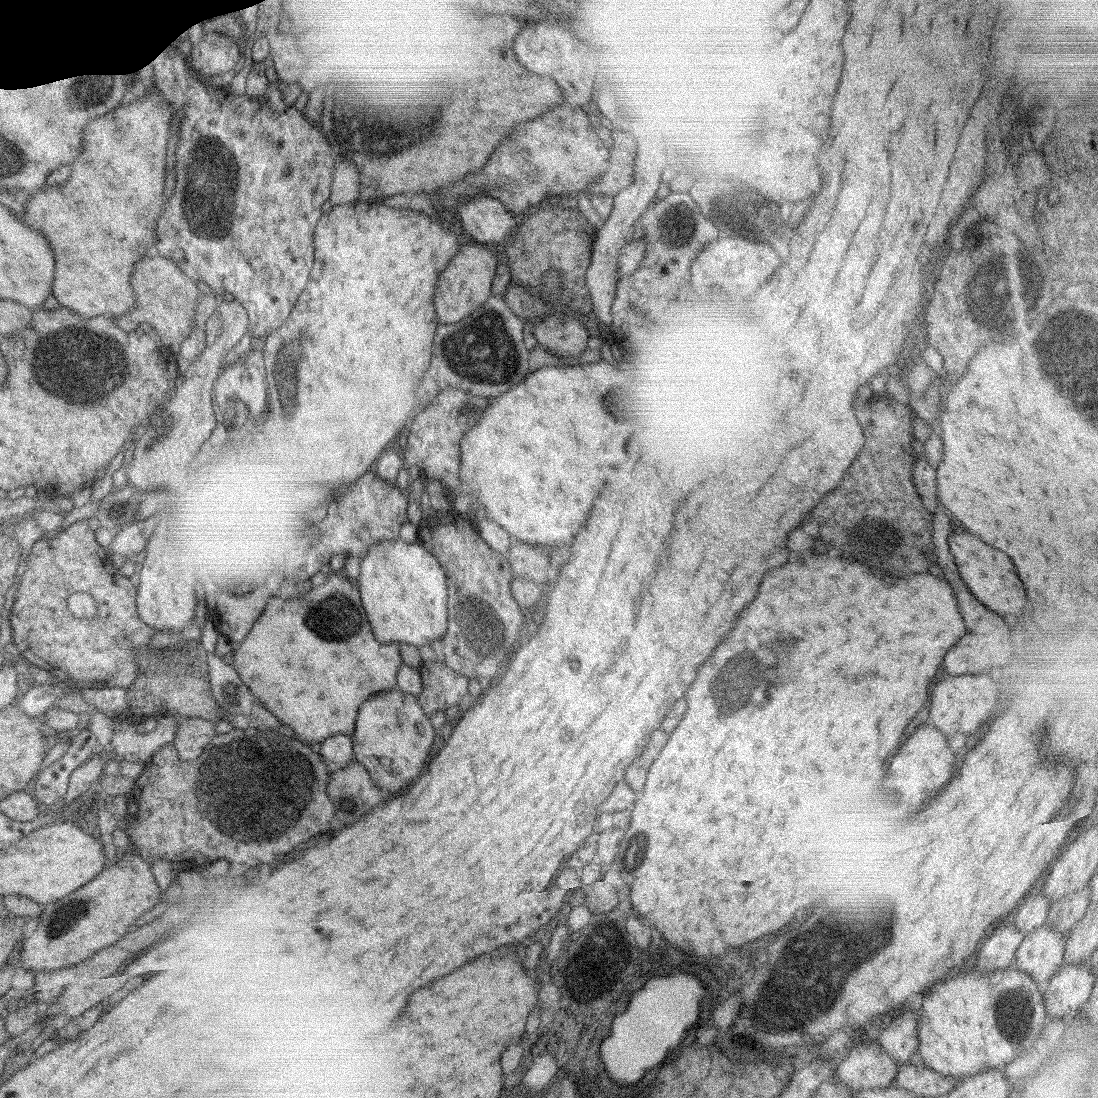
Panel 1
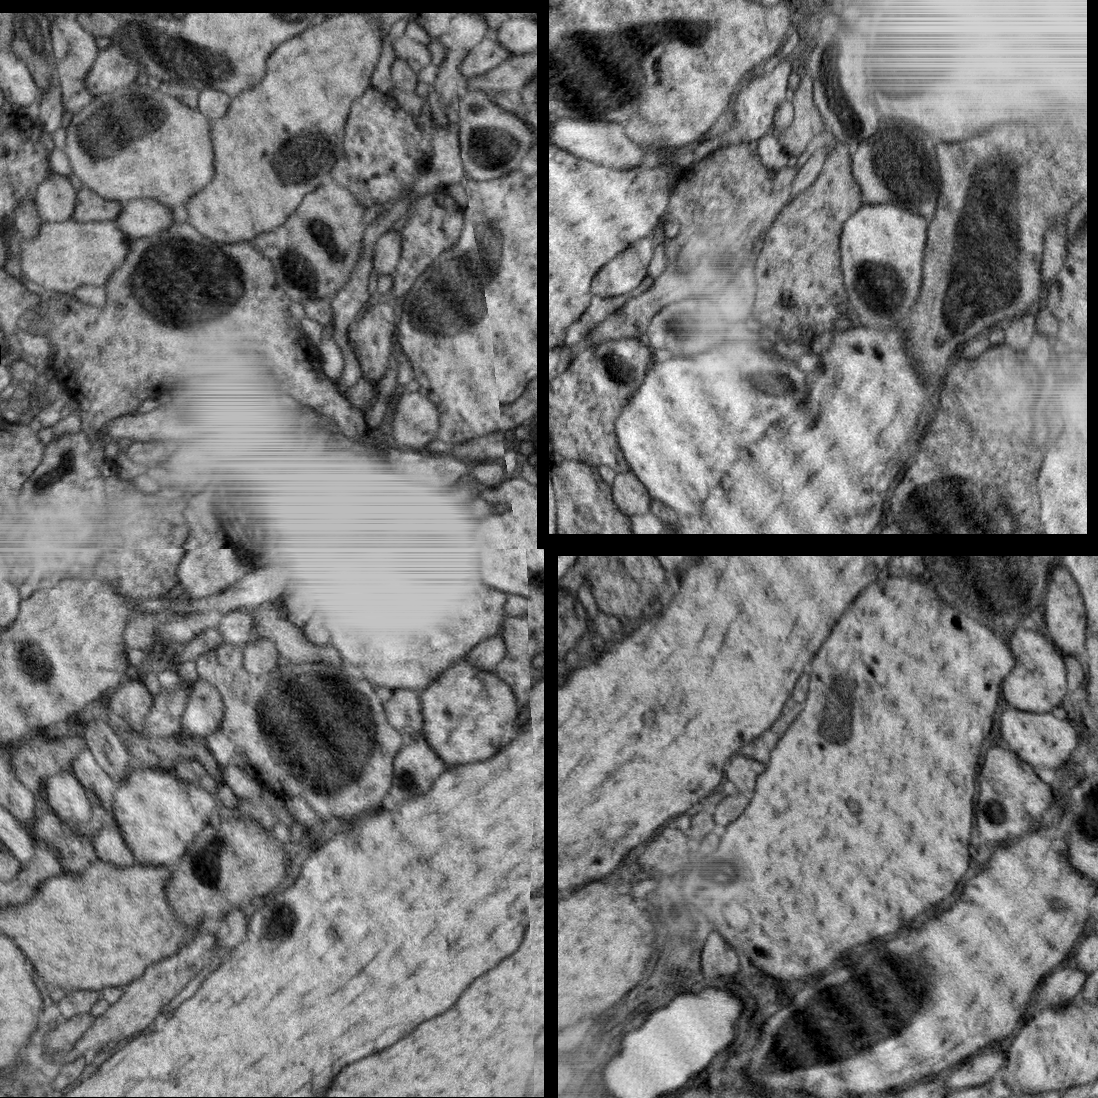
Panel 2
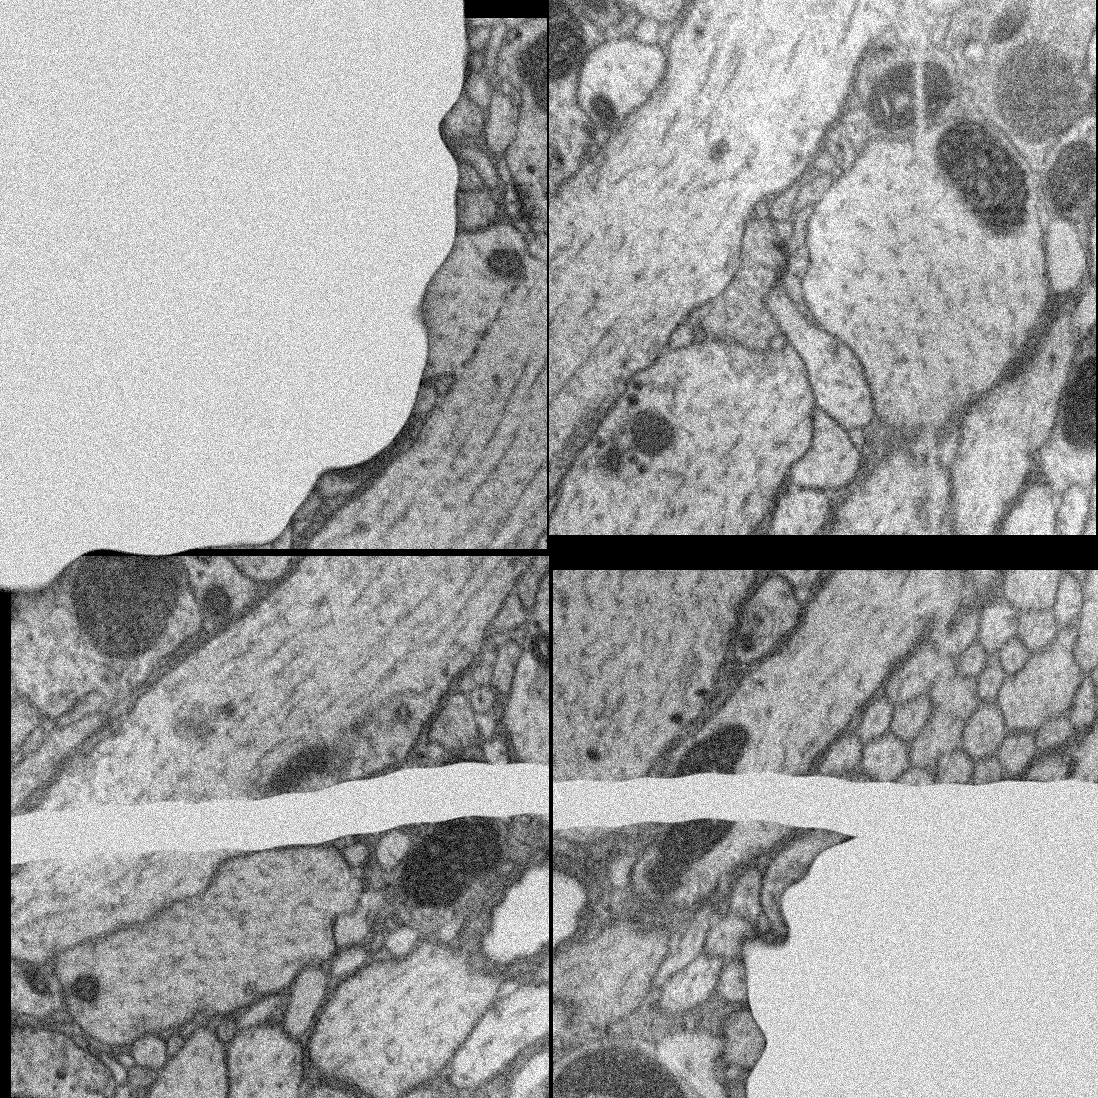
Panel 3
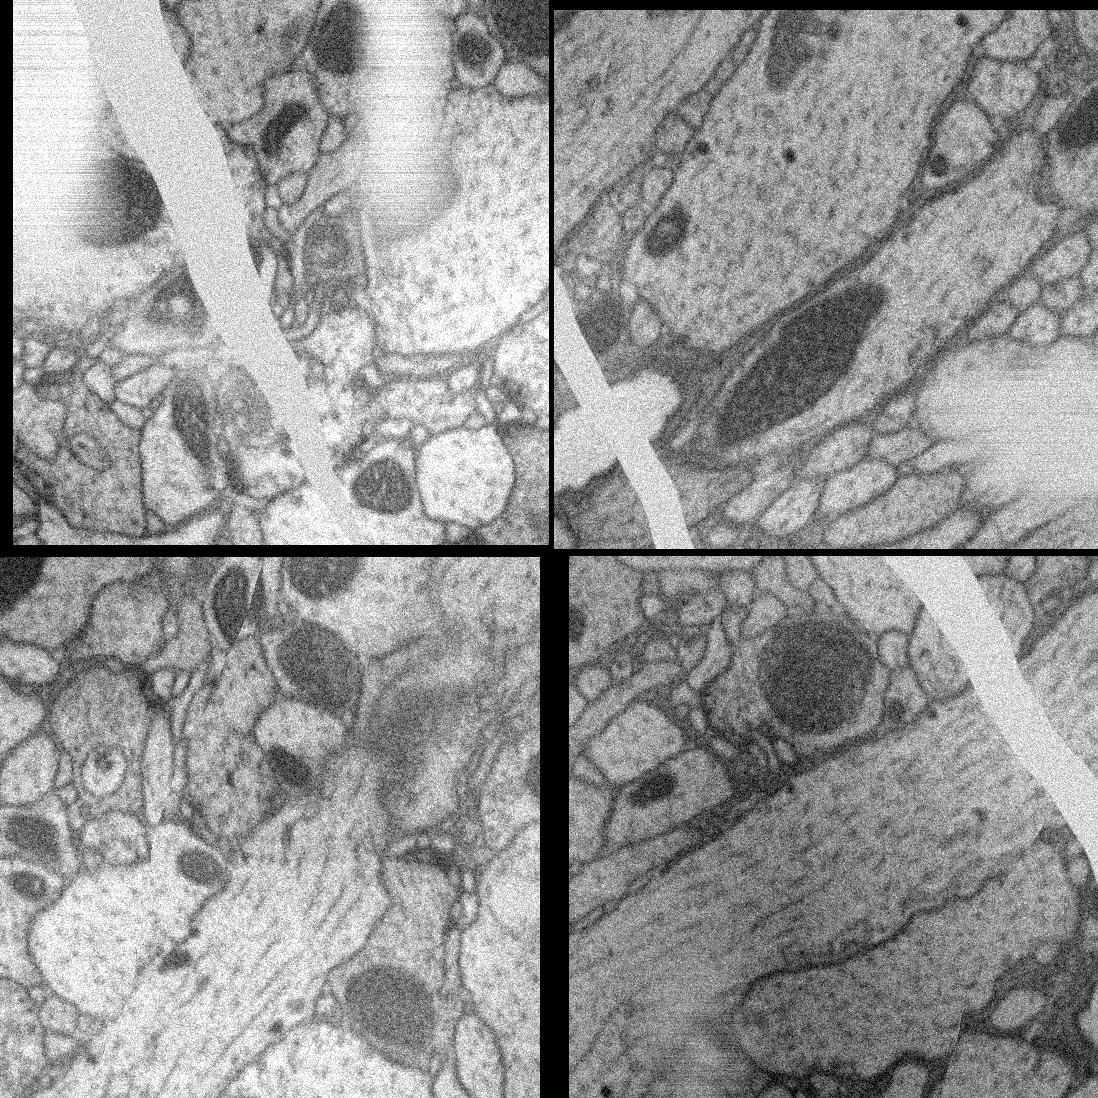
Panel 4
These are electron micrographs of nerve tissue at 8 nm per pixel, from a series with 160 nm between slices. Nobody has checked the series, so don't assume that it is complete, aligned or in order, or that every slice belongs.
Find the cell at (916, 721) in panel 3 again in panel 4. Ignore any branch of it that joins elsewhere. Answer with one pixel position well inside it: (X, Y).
(1059, 297)

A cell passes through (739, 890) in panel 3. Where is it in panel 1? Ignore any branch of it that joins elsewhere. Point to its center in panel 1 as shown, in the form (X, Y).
(897, 1043)

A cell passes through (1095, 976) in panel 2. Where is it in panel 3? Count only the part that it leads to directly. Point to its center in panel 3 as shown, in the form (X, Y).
(886, 759)

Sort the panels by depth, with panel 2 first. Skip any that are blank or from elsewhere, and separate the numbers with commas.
2, 4, 1, 3

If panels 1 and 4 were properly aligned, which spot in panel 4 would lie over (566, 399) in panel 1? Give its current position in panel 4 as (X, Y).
(115, 886)

